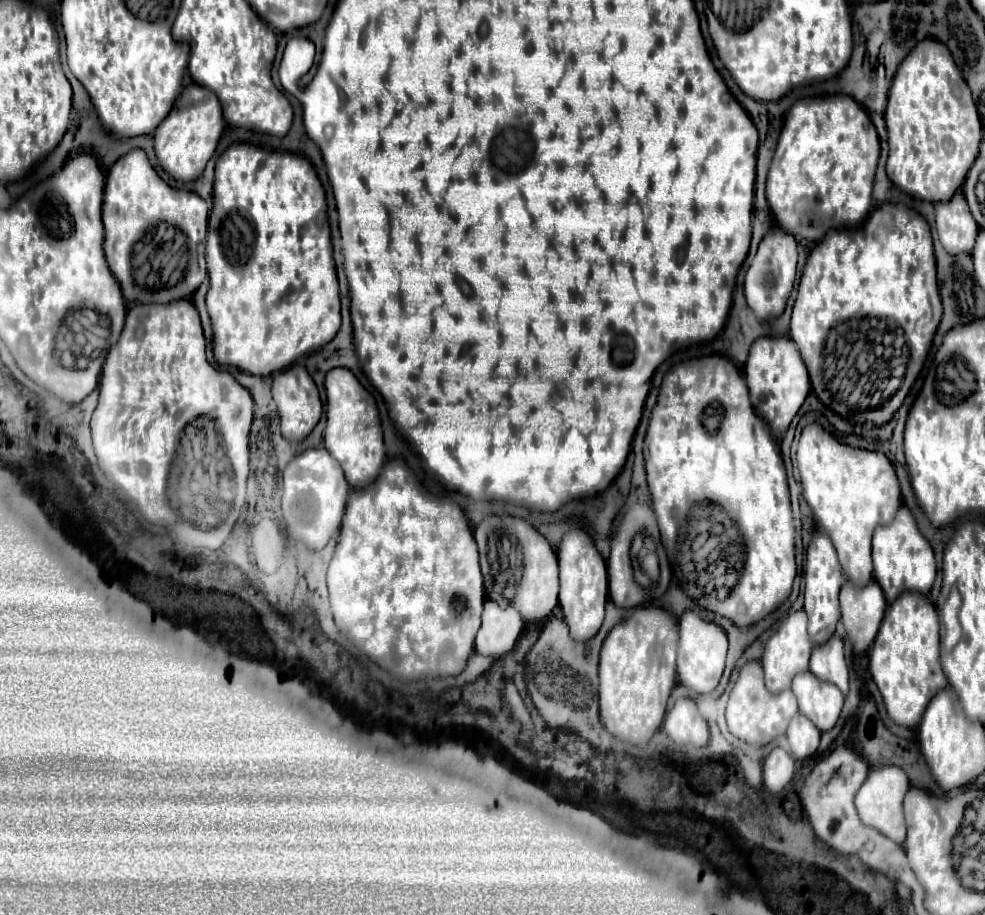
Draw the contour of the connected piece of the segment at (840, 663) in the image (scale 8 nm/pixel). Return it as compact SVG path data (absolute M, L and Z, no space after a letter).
M832 636L828 644L816 646L810 658L810 672L830 684L836 684L842 694L848 694L848 668L844 660L844 644L840 636Z

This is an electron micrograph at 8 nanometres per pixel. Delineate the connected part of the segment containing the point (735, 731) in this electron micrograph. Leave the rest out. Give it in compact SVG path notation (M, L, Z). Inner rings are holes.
M748 662L738 676L738 682L734 684L726 708L726 720L728 720L728 730L732 736L738 740L750 744L750 746L766 746L778 736L786 734L788 722L792 716L798 714L798 704L796 696L792 690L782 692L780 696L772 696L766 686L764 686L764 672L760 668L760 662Z

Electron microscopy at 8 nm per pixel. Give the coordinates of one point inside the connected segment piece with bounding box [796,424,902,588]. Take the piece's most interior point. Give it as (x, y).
(851, 491)

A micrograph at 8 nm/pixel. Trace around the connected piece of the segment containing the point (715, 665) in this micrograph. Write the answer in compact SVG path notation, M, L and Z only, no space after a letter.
M684 612L680 618L680 644L678 644L678 682L696 694L710 694L724 672L728 638L724 630L712 622L704 622L694 612Z

